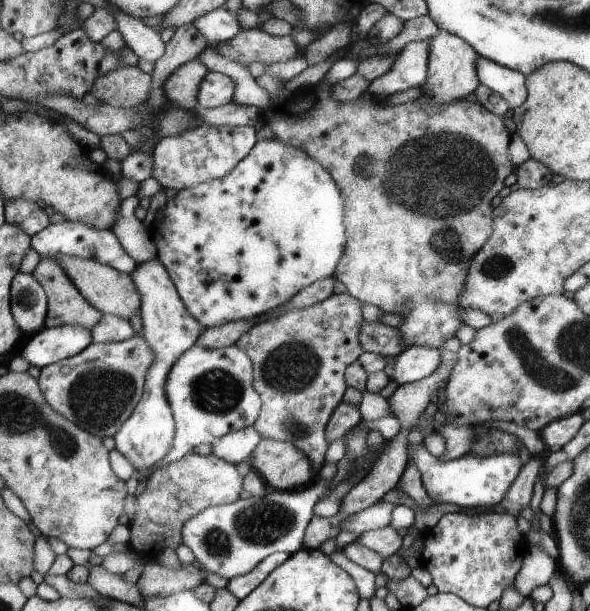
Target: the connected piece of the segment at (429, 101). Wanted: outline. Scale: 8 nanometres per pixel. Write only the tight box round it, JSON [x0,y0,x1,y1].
[416,31,482,105]

